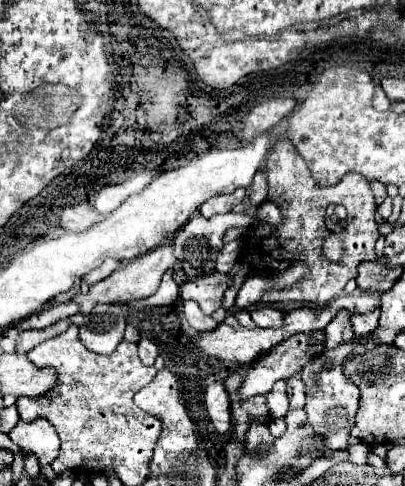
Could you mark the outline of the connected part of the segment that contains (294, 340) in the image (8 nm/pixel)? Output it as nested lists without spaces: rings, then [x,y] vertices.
[[[309,331],[309,333],[297,333],[297,335],[291,335],[289,339],[281,341],[279,345],[275,345],[267,355],[263,355],[259,359],[257,365],[253,365],[245,379],[243,379],[243,385],[241,385],[241,399],[249,399],[249,397],[255,397],[255,395],[263,395],[263,393],[269,393],[271,387],[279,381],[279,379],[289,379],[291,375],[295,375],[297,371],[301,371],[315,355],[319,355],[323,351],[323,331]]]

